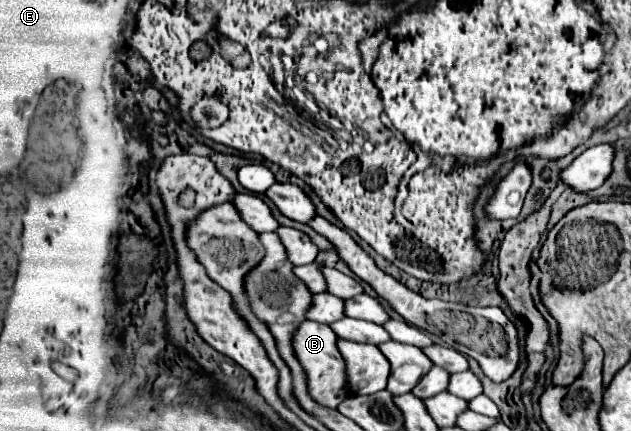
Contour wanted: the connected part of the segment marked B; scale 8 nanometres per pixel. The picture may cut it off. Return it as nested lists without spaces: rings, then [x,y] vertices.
[[[302,322],[294,330],[292,348],[294,348],[294,356],[298,358],[298,362],[302,364],[304,372],[306,372],[310,398],[314,398],[318,404],[324,404],[326,408],[336,408],[342,402],[342,398],[348,394],[344,360],[340,358],[340,352],[336,348],[336,334],[326,324]]]

